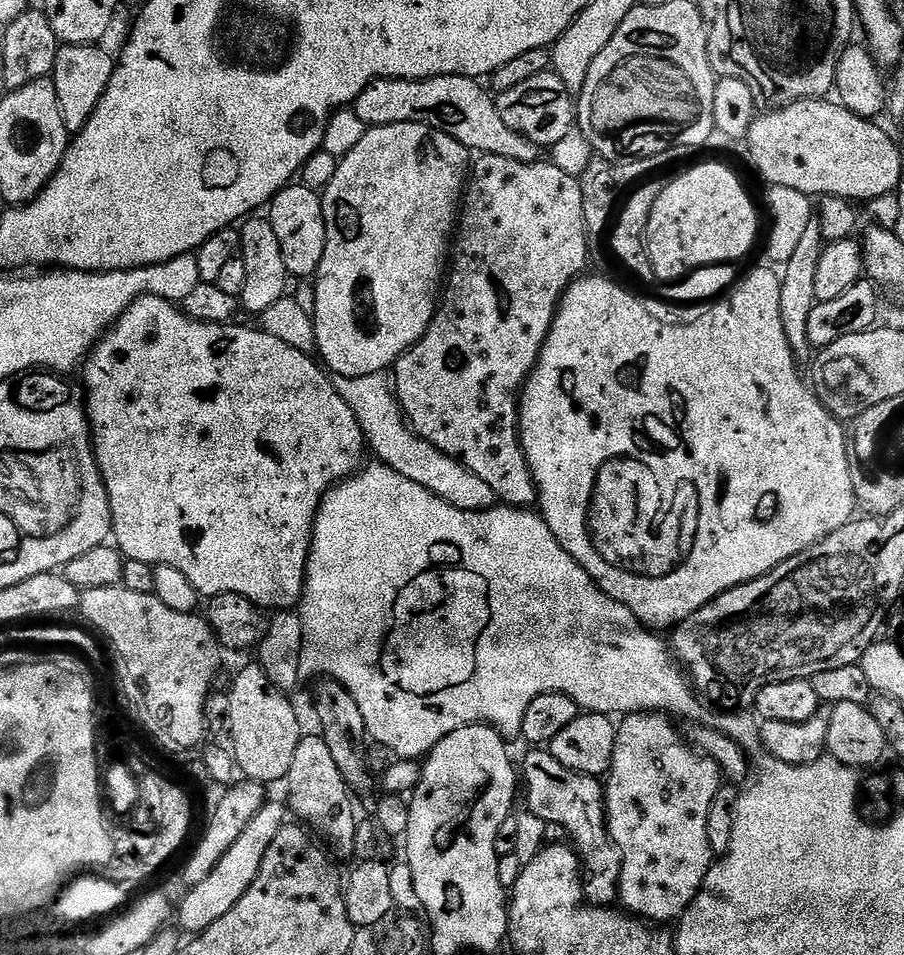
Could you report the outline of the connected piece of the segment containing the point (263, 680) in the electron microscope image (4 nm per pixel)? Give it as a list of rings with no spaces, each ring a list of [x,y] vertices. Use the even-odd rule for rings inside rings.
[[[252,662],[249,668],[244,668],[236,676],[232,688],[228,692],[230,708],[227,727],[232,734],[230,751],[234,757],[237,769],[245,772],[249,781],[265,786],[271,786],[285,779],[290,770],[290,762],[294,762],[294,750],[298,750],[298,742],[302,735],[300,720],[296,717],[296,708],[291,704],[285,693],[279,692],[270,681],[265,672],[260,669],[259,663]]]

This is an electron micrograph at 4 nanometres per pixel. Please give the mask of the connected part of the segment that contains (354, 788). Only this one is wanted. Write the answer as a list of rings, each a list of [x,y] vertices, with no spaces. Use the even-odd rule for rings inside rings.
[[[320,678],[315,684],[312,704],[316,707],[316,720],[320,723],[318,735],[326,742],[338,770],[342,770],[342,778],[346,781],[349,791],[364,796],[371,790],[374,778],[367,764],[368,731],[366,722],[362,722],[362,710],[358,710],[354,694],[350,694],[350,690],[346,690],[346,686],[342,686],[338,681]]]

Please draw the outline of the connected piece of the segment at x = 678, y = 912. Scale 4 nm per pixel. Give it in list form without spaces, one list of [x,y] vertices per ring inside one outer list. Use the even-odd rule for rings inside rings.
[[[628,714],[619,721],[616,730],[616,741],[614,742],[614,754],[612,755],[612,766],[606,776],[604,790],[604,812],[608,815],[608,833],[612,841],[616,843],[616,850],[620,853],[620,886],[618,889],[618,900],[625,913],[639,918],[645,922],[651,922],[656,926],[664,926],[667,920],[679,921],[684,911],[696,900],[696,895],[704,885],[704,879],[709,868],[714,863],[714,853],[710,842],[706,838],[706,818],[710,818],[710,802],[714,802],[714,794],[718,794],[722,783],[722,773],[719,766],[713,761],[697,754],[686,743],[685,737],[676,733],[676,728],[671,719],[664,714]]]

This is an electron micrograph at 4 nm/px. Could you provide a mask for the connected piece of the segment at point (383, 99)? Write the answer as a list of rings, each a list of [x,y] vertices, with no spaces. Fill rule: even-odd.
[[[435,76],[429,80],[375,80],[354,105],[356,117],[368,128],[395,124],[430,126],[454,138],[469,153],[514,158],[514,162],[535,164],[541,159],[541,145],[510,130],[498,114],[493,93],[479,79],[470,76]]]

